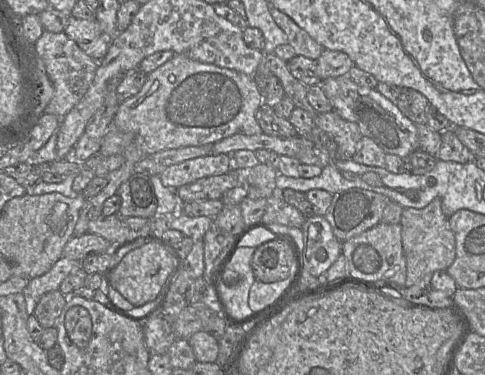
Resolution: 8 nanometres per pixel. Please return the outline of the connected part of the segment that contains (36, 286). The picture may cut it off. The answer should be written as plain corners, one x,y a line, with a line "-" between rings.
62,256
49,271
31,279
22,292
28,315
34,313
37,303
44,294
58,290
62,281
77,267
81,267
81,262

